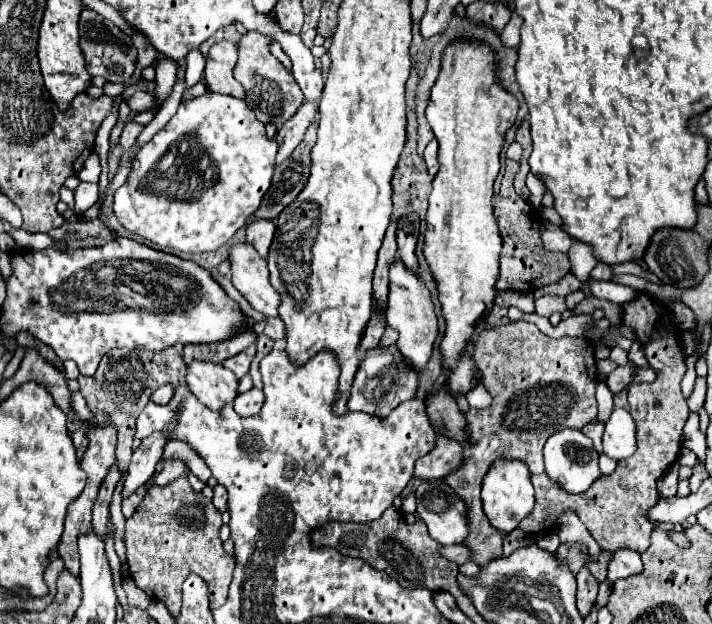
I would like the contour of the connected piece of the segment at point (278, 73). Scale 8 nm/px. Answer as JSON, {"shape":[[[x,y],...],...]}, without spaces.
{"shape":[[[245,32],[239,40],[239,58],[235,64],[235,78],[245,88],[245,102],[253,108],[257,120],[263,124],[285,124],[303,104],[303,92],[299,84],[293,80],[293,74],[269,52],[269,36],[259,32]]]}

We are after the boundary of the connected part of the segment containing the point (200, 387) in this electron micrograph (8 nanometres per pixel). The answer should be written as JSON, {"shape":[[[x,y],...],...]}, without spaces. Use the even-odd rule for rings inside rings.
{"shape":[[[193,362],[187,368],[187,386],[193,396],[211,410],[221,410],[239,394],[239,380],[221,364]]]}

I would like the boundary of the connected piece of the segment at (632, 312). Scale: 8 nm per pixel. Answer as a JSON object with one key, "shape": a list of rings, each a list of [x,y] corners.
{"shape":[[[637,294],[635,300],[623,304],[623,324],[635,332],[635,338],[645,348],[645,358],[657,372],[657,380],[653,384],[629,386],[629,412],[637,424],[635,454],[621,460],[611,476],[601,476],[581,494],[569,494],[563,488],[557,488],[547,474],[531,476],[531,484],[535,488],[535,508],[529,516],[525,516],[525,520],[521,520],[519,528],[529,534],[547,534],[555,530],[553,524],[563,510],[575,510],[603,550],[629,548],[641,554],[649,548],[651,532],[657,526],[657,522],[645,516],[645,512],[659,502],[657,480],[673,462],[677,462],[681,450],[681,430],[689,416],[687,400],[681,394],[681,380],[687,368],[679,346],[679,332],[669,324],[669,312],[663,304],[657,304],[645,294]]]}

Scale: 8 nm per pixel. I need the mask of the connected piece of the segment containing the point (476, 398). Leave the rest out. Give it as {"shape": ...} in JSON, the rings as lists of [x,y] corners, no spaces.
{"shape":[[[477,384],[477,386],[467,394],[467,402],[469,402],[471,408],[481,410],[481,408],[487,408],[487,406],[491,404],[491,396],[489,396],[489,392],[483,388],[483,384]]]}

